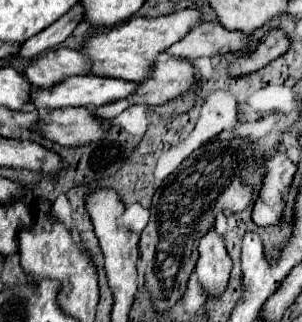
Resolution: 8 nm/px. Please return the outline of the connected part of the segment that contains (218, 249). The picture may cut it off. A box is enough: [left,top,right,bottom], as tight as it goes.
[195,228,231,296]

